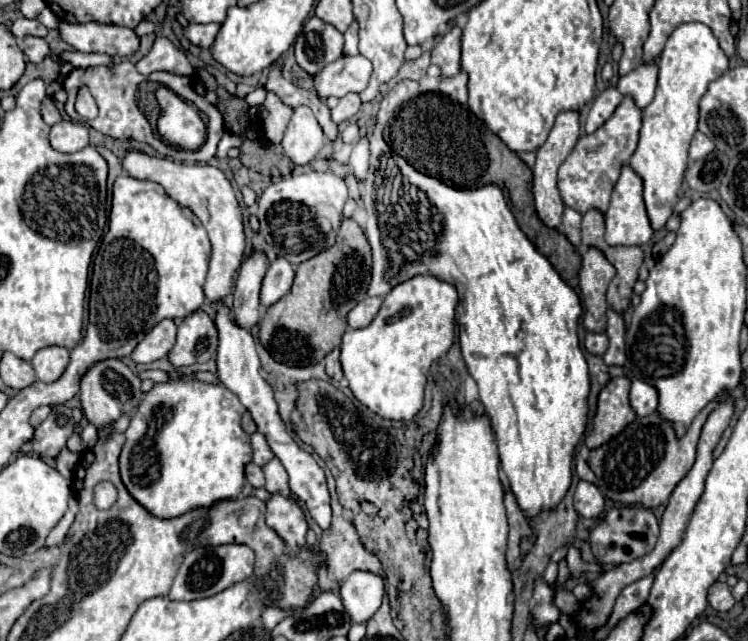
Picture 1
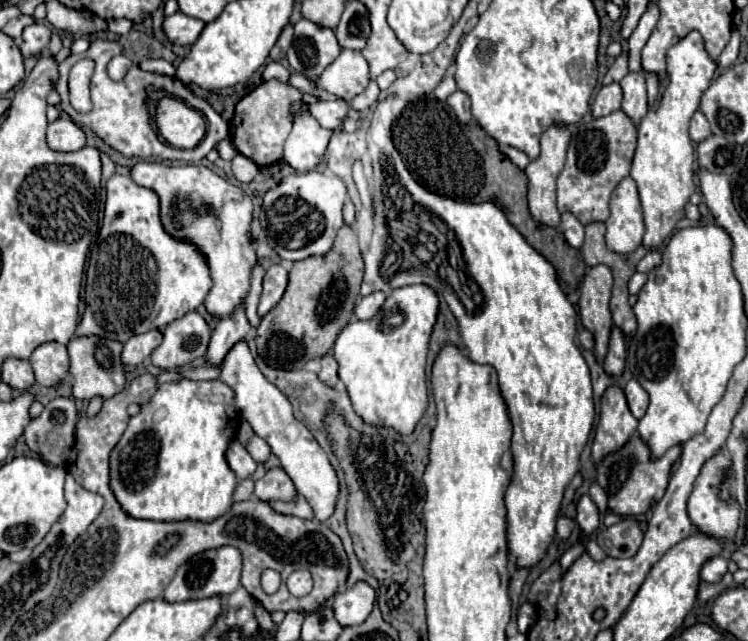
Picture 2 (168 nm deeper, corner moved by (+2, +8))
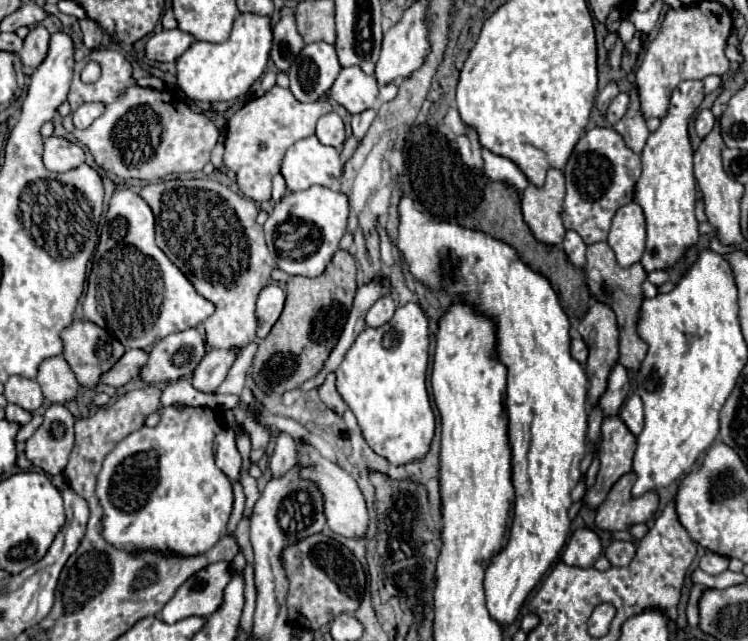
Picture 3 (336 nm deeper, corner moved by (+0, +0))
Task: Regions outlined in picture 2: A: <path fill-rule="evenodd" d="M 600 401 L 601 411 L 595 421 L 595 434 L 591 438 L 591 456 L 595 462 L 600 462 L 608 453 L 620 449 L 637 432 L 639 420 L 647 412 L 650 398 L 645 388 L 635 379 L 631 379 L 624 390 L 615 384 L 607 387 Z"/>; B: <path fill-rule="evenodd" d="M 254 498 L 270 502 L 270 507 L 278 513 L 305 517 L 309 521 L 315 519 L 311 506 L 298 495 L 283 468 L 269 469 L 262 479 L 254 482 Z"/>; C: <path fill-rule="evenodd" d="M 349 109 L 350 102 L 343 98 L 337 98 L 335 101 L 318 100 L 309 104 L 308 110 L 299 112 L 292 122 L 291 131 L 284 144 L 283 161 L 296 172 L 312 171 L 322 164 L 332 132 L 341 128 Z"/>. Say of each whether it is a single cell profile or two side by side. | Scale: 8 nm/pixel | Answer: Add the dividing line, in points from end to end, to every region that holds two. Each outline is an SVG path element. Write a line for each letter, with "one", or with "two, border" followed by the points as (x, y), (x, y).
A: two, border (624, 390), (628, 409), (638, 420)
B: two, border (297, 493), (290, 502), (280, 500), (269, 501)
C: two, border (308, 109), (310, 114), (322, 126), (332, 131)

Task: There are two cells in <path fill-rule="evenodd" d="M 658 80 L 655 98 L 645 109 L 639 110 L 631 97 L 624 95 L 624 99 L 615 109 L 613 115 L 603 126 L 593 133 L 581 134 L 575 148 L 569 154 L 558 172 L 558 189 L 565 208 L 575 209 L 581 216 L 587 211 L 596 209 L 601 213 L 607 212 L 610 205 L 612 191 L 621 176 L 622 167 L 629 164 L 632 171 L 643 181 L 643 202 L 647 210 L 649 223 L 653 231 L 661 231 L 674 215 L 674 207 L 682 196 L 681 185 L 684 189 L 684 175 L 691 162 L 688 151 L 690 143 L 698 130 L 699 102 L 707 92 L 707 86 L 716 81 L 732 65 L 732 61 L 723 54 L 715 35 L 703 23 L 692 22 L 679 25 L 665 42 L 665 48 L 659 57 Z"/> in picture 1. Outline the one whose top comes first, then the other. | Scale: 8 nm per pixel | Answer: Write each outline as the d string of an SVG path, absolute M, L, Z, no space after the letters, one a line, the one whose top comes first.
M703 23L679 25L665 42L659 57L655 98L642 109L642 126L637 149L629 158L629 167L643 181L643 202L653 231L661 231L674 215L674 207L682 196L684 175L691 162L688 151L698 130L699 102L707 86L716 81L732 65L723 54L715 35Z
M624 95L619 107L603 126L593 133L581 134L558 172L558 189L565 208L575 209L581 216L592 209L607 212L622 167L628 164L637 149L641 126L642 110L638 109L631 97Z

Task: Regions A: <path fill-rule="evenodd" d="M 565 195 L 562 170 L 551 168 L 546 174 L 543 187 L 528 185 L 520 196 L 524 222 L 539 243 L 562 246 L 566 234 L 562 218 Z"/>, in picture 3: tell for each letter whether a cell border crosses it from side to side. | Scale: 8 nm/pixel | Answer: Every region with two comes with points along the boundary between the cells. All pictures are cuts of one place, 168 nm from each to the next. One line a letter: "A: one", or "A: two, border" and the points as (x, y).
A: one

